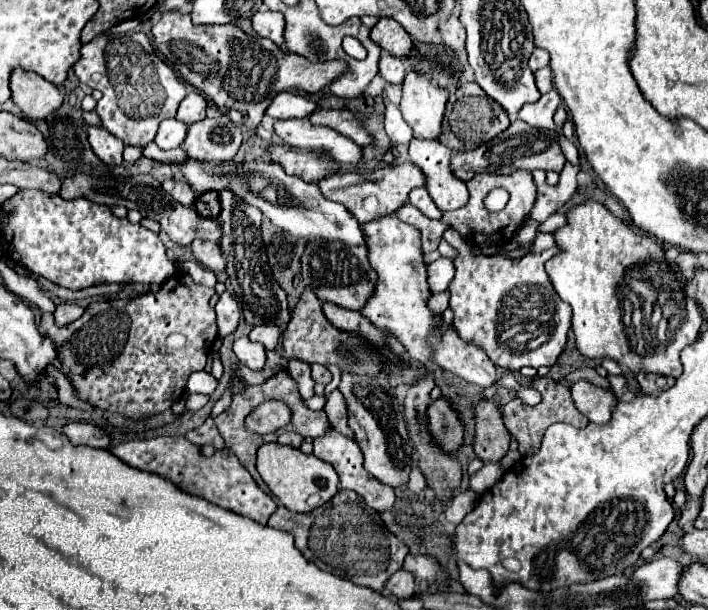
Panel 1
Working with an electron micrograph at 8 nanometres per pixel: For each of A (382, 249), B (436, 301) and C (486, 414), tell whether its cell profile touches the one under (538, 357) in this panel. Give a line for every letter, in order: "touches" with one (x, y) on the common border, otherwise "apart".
A: touches (473, 344)
B: touches (449, 297)
C: apart

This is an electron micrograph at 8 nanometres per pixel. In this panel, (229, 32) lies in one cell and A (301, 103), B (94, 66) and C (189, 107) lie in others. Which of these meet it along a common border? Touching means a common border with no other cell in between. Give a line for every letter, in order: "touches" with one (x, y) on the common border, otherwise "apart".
A: touches (274, 97)
B: touches (168, 63)
C: touches (202, 94)

